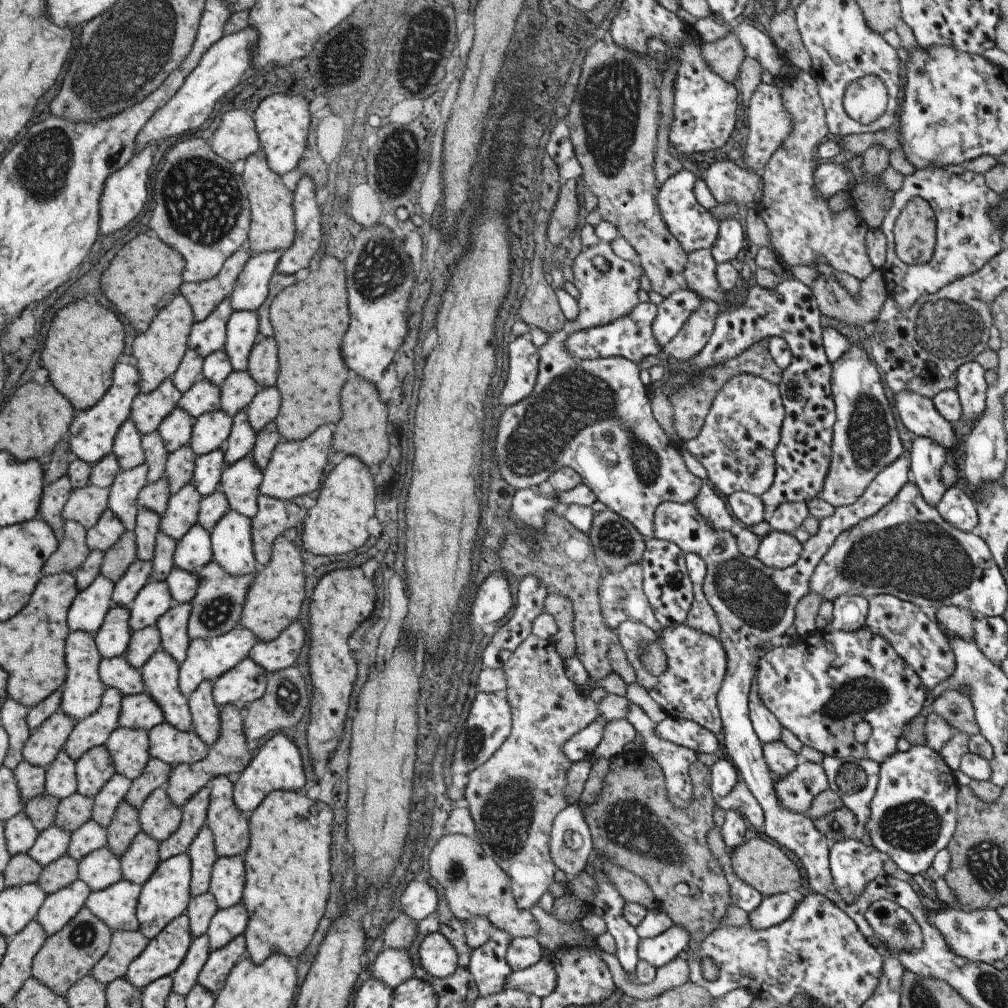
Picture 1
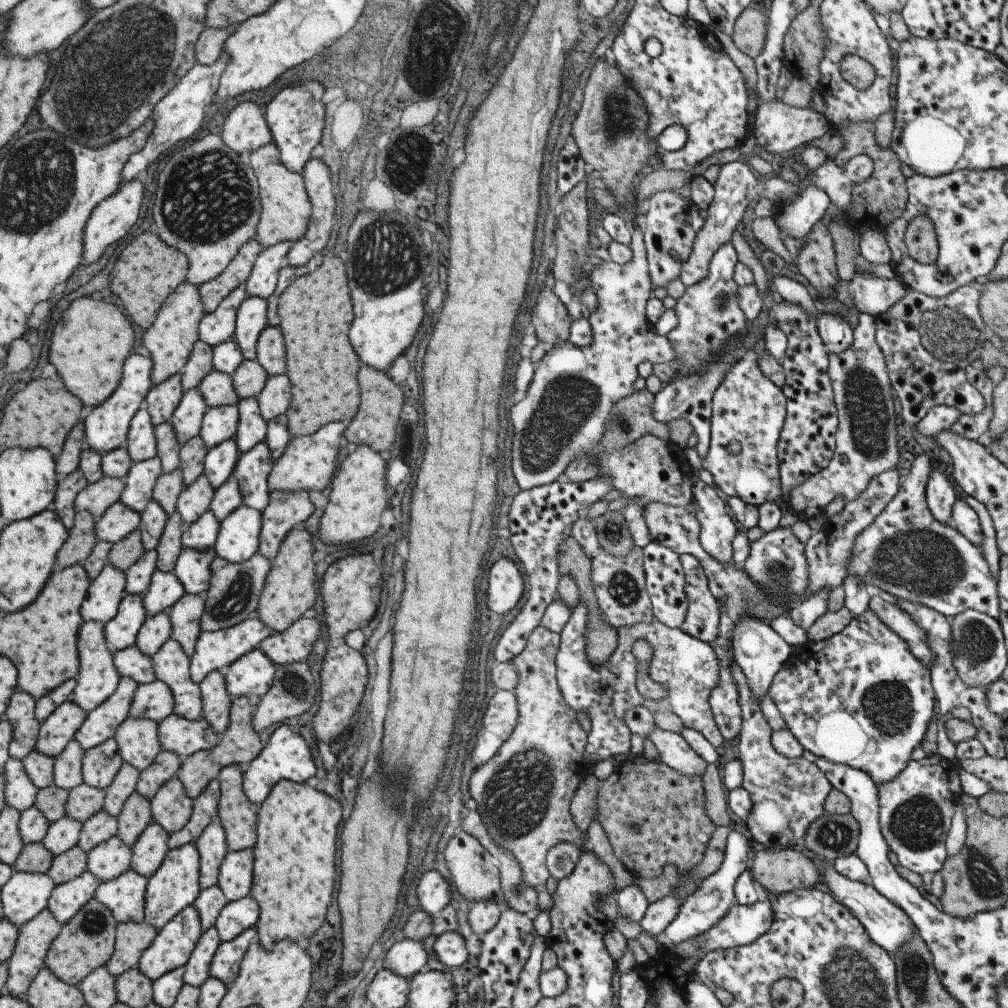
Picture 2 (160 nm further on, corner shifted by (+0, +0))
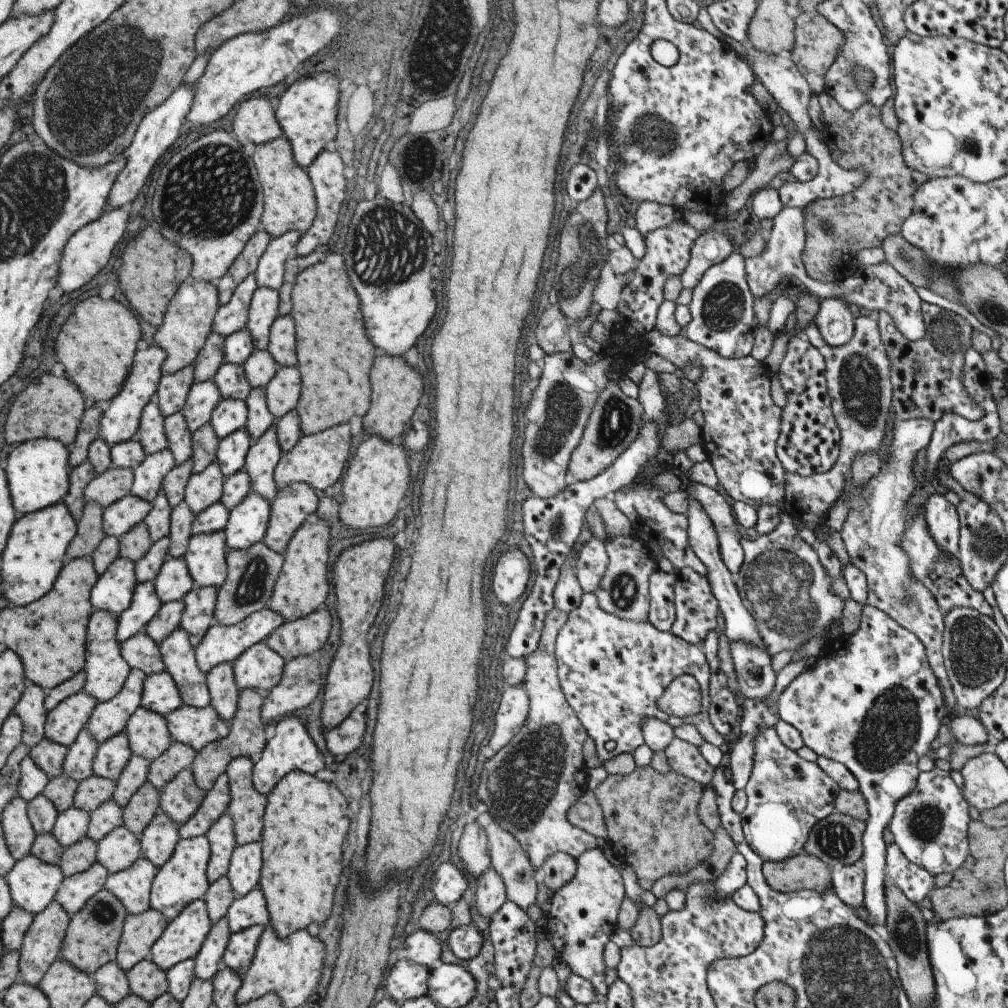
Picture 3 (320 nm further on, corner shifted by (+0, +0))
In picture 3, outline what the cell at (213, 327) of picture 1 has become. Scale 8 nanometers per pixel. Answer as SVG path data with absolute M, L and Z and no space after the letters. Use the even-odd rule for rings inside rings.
M254 275L247 276L242 282L239 282L235 286L229 302L221 305L215 312L213 320L211 320L211 332L225 338L244 329L249 302L256 288Z

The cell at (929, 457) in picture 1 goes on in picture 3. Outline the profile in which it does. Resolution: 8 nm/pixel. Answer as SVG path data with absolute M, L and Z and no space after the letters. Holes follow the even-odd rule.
M933 493L927 498L923 510L927 532L935 546L947 556L958 554L959 524L956 507L944 495Z

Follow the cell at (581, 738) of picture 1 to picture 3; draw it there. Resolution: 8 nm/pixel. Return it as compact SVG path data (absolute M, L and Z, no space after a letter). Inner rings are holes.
M582 593L579 606L567 614L563 626L559 628L555 638L554 656L556 662L556 675L563 698L586 734L593 740L596 756L602 764L619 754L632 754L637 746L644 744L641 736L641 716L655 718L669 727L687 724L695 726L703 741L719 747L724 741L709 722L707 708L709 708L708 680L711 674L699 646L691 645L671 634L670 631L662 632L653 628L648 621L631 622L603 612L597 606L593 593ZM688 674L693 676L700 689L701 709L695 716L673 717L664 714L655 700L663 694L663 690L678 676Z

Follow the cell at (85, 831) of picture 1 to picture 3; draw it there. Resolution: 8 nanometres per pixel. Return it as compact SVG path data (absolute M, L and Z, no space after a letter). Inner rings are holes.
M109 799L89 814L86 836L97 843L119 826L122 826L122 808Z

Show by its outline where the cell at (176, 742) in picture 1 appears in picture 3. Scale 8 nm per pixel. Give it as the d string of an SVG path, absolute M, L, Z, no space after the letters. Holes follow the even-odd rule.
M182 705L164 719L171 742L187 744L195 752L229 734L230 724L223 722L209 705L203 708Z

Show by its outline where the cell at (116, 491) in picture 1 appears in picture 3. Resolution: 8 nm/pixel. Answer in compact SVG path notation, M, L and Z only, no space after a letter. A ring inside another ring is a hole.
M167 449L145 456L145 460L132 469L133 479L129 495L151 504L160 490L163 476L174 466L173 456Z

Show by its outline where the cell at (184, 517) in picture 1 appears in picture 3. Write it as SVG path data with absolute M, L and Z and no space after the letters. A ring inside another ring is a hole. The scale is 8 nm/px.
M215 461L199 474L190 476L184 489L183 502L193 516L220 500L223 482L224 477Z

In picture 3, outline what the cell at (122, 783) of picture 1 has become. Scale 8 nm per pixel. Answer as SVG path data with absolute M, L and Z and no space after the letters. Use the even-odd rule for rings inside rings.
M132 755L127 760L119 777L116 779L115 790L113 790L113 794L110 797L119 808L125 807L125 804L137 791L137 788L145 783L145 774L147 774L149 764L149 760L137 755Z

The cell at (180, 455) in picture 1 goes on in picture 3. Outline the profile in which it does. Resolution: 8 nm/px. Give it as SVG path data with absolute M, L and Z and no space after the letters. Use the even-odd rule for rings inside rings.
M209 423L197 428L190 435L190 439L191 460L193 460L191 475L195 475L202 472L211 462L215 461L215 452L220 440L215 436L215 432L211 430Z

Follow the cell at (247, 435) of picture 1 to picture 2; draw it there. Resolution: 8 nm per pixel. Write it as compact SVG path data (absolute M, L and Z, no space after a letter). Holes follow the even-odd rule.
M255 397L239 399L236 407L238 408L238 421L233 440L241 454L264 440L266 420L263 420L260 415Z

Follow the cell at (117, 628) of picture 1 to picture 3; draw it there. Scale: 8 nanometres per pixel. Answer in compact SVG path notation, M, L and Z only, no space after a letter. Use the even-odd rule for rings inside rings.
M151 581L137 583L131 594L129 606L119 614L116 620L115 640L121 644L131 636L142 632L161 604L159 598L155 596Z

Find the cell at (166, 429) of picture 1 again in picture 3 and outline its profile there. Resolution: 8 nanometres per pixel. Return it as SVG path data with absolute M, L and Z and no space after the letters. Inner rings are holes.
M210 380L201 383L193 383L187 392L181 414L185 420L185 426L189 434L193 434L197 428L201 428L210 420L213 408L221 400L215 384Z

